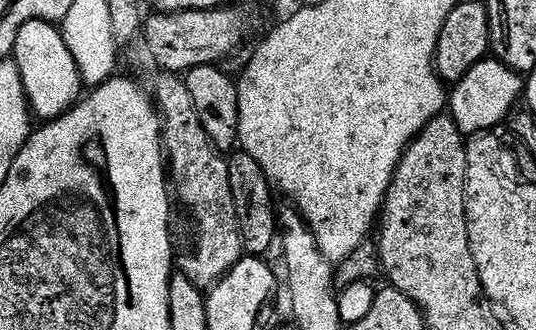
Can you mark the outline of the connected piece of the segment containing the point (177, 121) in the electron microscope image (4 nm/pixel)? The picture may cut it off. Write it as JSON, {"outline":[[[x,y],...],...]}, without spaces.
{"outline":[[[154,72],[148,90],[162,119],[162,148],[173,193],[176,198],[178,193],[179,200],[194,213],[194,226],[200,234],[195,250],[183,258],[181,255],[176,266],[192,284],[213,288],[244,256],[240,220],[236,220],[232,183],[228,180],[230,163],[227,155],[212,144],[204,124],[200,124],[200,112],[196,112],[192,92],[188,92],[179,75]]]}

